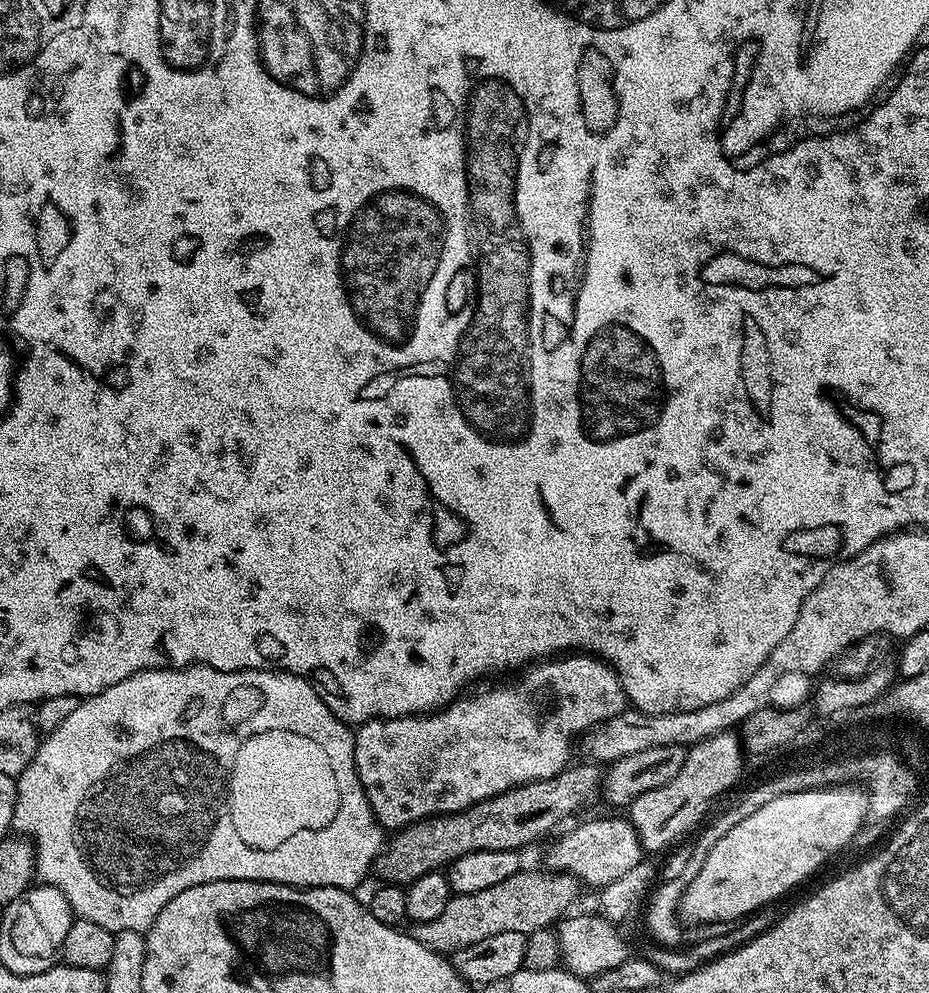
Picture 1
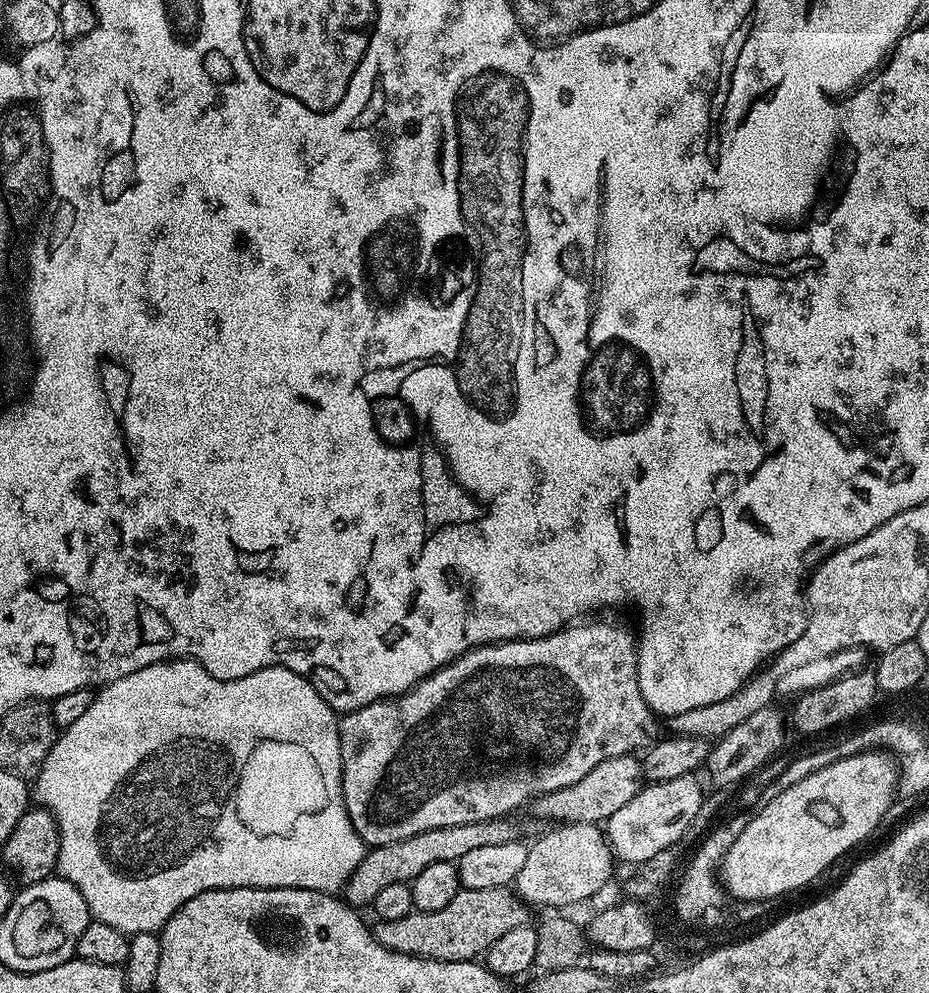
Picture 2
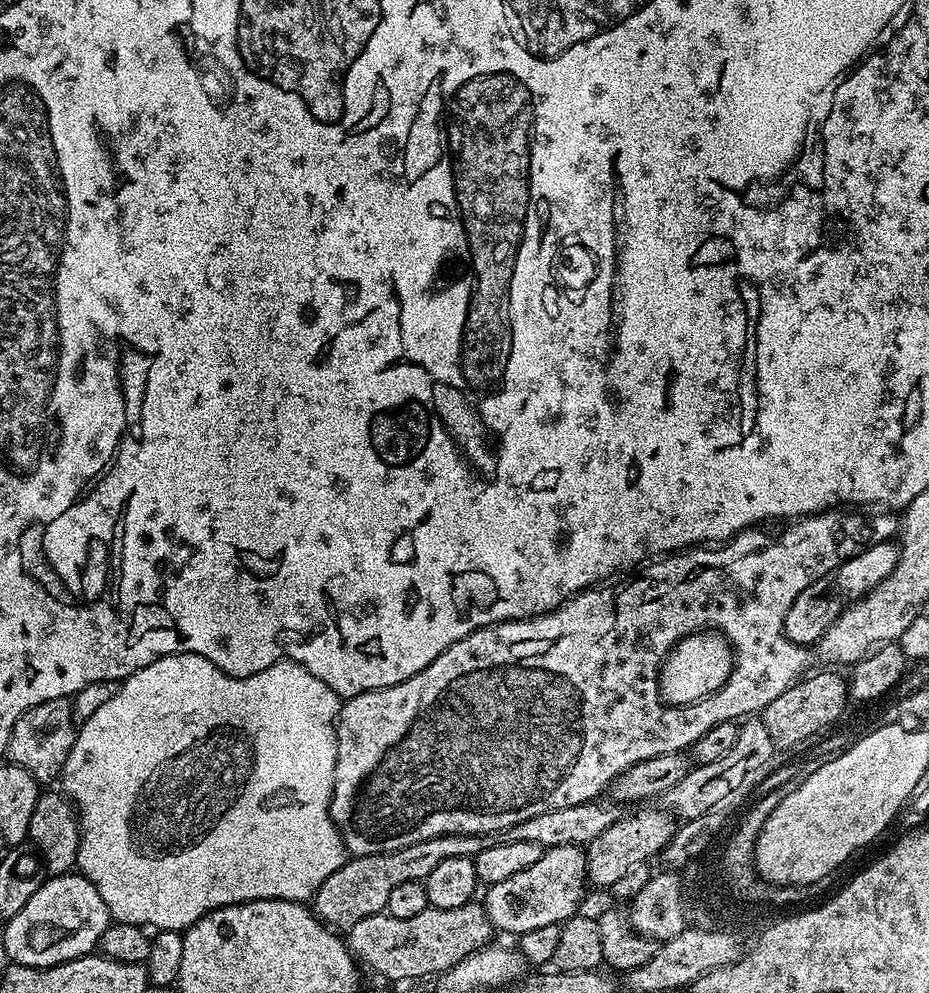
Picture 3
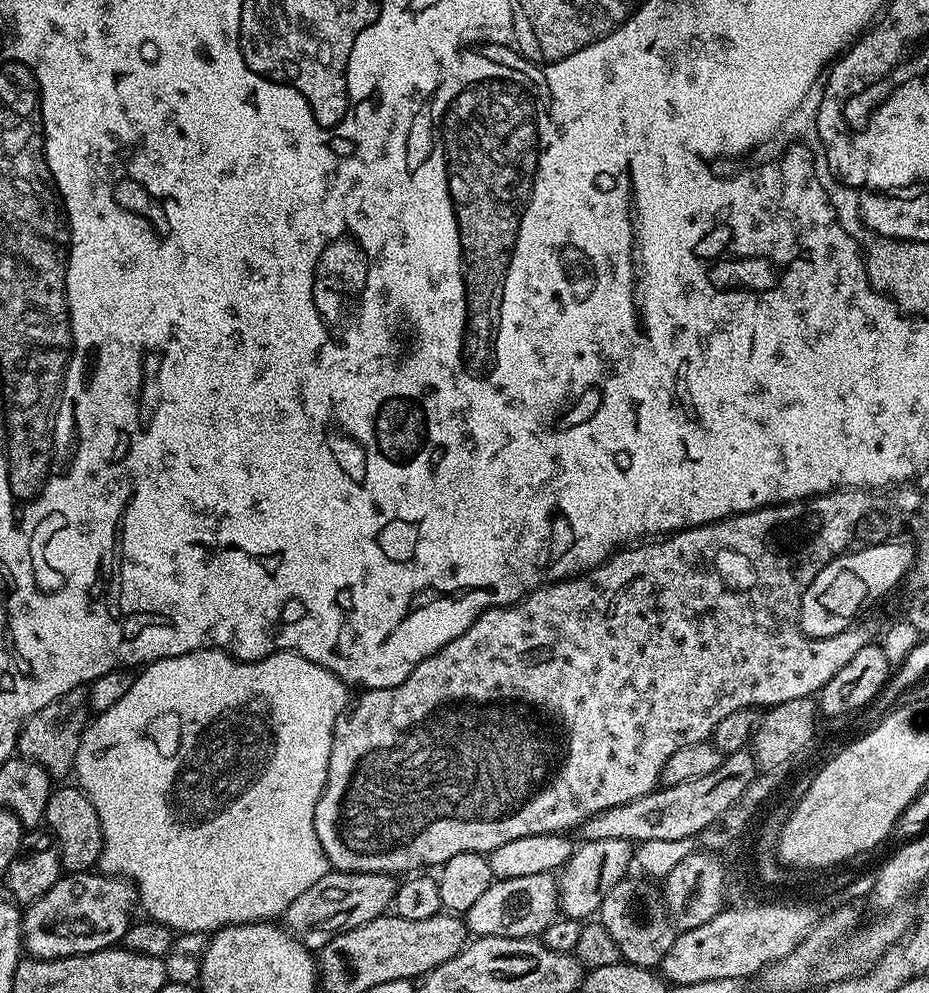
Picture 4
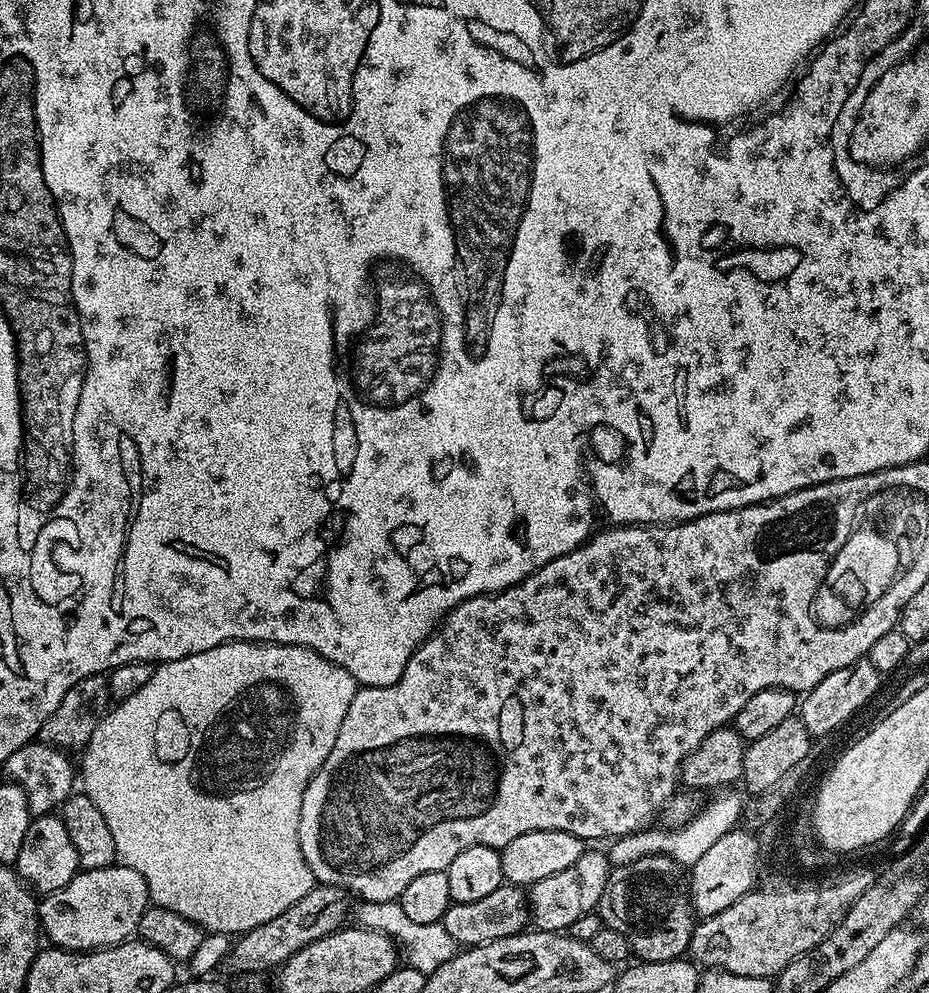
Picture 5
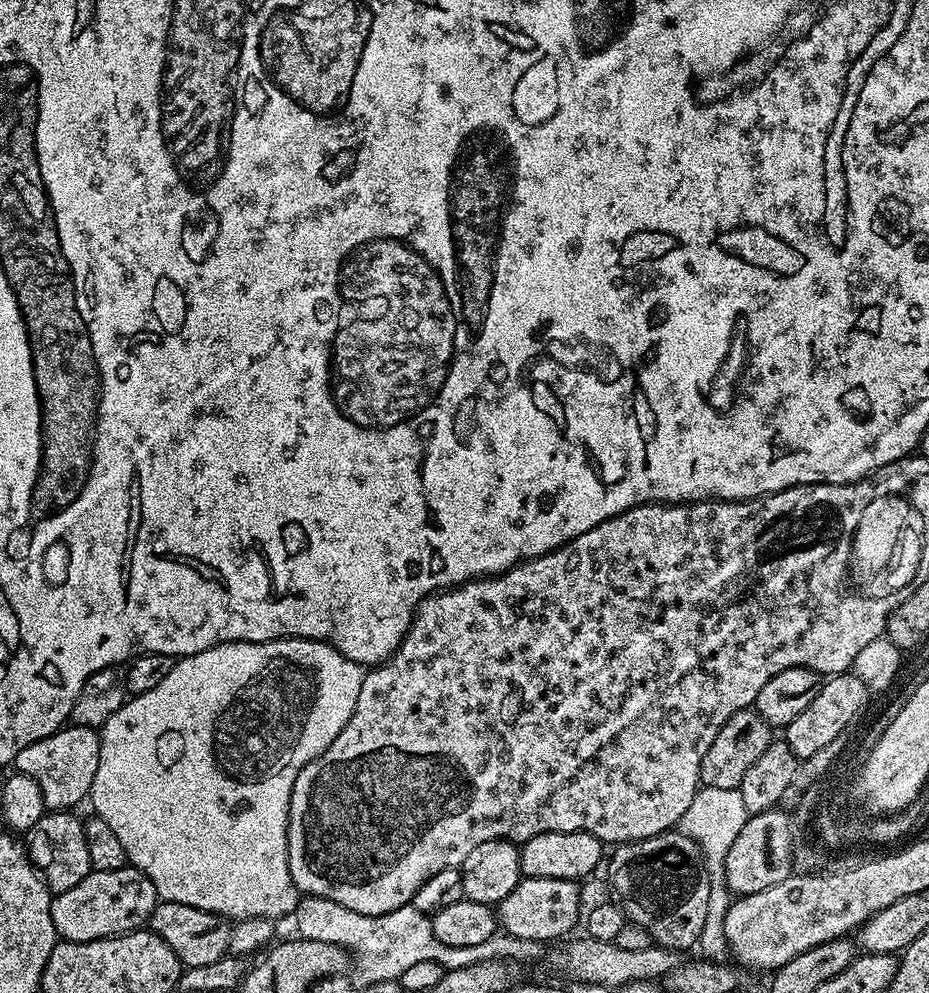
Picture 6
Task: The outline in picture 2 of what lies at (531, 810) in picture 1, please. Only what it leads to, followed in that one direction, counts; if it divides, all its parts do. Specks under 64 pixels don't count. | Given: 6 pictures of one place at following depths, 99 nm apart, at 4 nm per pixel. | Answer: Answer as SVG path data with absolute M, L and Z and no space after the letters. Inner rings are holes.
M635 755L615 756L606 758L606 762L598 762L586 778L581 778L579 782L574 782L574 786L566 786L562 790L554 790L550 794L540 796L534 801L536 816L540 820L556 820L557 825L562 824L594 824L599 825L601 822L607 822L610 814L614 814L621 806L626 806L634 794L638 794L642 787L642 764Z

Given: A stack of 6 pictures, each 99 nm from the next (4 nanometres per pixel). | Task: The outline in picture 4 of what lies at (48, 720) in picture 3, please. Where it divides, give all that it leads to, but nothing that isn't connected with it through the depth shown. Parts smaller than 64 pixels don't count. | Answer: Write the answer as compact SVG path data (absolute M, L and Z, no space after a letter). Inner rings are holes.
M81 686L70 690L62 698L50 702L50 706L42 706L38 714L31 716L22 726L20 737L16 740L19 755L26 760L42 766L53 781L60 782L63 776L71 777L76 766L78 746L82 742L82 734L90 723L90 705L88 688Z

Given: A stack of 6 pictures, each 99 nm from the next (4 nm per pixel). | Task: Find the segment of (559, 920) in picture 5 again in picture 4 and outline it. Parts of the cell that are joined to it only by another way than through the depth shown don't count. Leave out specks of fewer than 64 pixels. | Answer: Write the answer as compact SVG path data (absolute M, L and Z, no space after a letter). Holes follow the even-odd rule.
M602 838L601 840L584 840L573 851L558 876L560 886L560 912L567 919L587 921L600 911L602 902L610 890L620 880L629 875L628 867L634 864L634 844L631 840ZM588 916L588 917L587 917Z

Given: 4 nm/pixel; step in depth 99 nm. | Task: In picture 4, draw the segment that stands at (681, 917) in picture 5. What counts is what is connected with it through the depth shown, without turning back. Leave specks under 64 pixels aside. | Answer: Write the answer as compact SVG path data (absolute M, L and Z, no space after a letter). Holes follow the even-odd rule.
M632 879L620 880L614 886L614 890L606 894L598 913L598 920L608 931L610 938L614 938L621 957L627 963L655 969L666 958L666 950L674 946L678 929L664 907L661 889L657 885L655 888L651 879Z

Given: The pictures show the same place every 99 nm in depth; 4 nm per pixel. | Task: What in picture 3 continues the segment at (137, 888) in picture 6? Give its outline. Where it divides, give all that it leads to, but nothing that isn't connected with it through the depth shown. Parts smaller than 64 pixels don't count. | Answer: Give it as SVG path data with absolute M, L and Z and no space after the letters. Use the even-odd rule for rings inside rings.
M79 874L53 876L45 879L30 902L6 921L2 942L11 963L49 968L95 953L109 923L106 902L87 878Z

